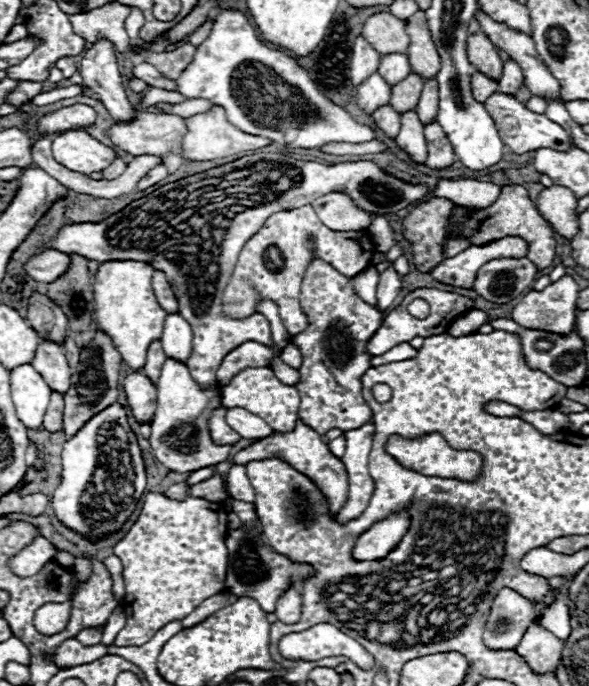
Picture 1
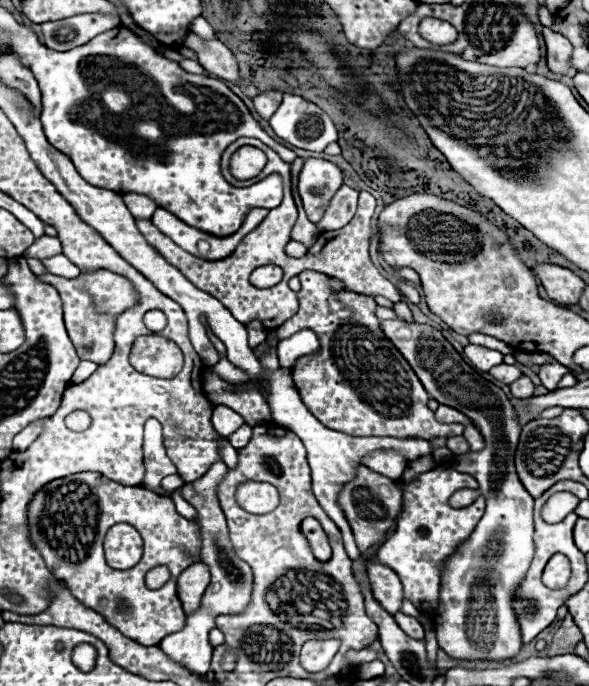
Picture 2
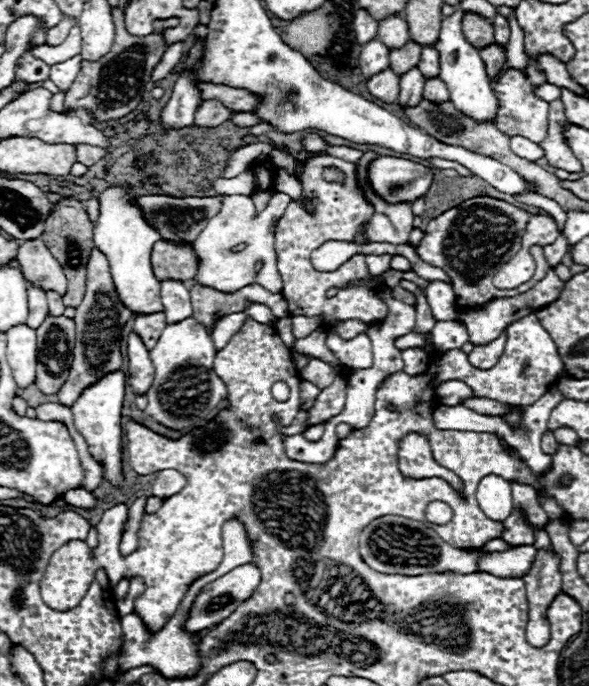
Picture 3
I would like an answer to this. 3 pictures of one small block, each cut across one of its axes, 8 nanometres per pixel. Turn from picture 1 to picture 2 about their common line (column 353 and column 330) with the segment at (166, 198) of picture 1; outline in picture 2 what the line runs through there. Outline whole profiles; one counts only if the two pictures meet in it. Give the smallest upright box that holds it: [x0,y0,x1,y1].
[298,158,342,222]

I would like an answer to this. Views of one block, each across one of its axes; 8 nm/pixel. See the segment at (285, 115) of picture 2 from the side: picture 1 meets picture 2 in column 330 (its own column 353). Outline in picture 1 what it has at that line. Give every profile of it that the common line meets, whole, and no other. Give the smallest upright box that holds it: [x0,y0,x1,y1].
[176,10,376,148]

